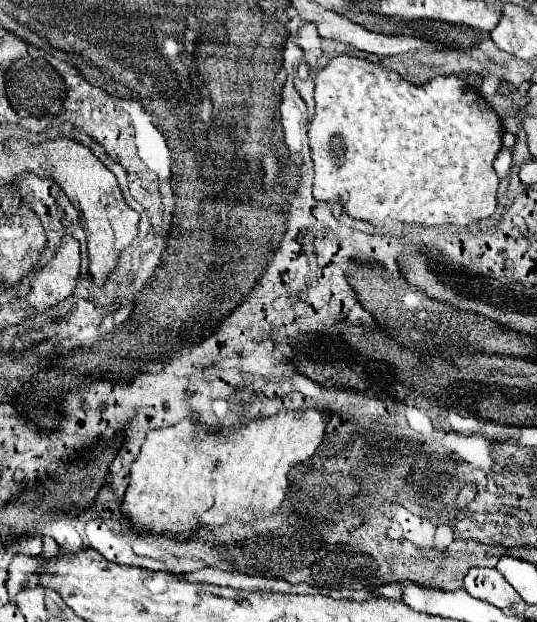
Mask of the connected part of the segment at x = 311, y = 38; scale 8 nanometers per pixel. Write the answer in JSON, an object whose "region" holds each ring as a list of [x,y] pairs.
{"region":[[[305,23],[297,31],[297,35],[291,33],[289,37],[295,41],[295,45],[299,45],[303,49],[305,61],[313,67],[315,65],[315,59],[321,55],[321,47],[317,45],[317,25],[315,23]]]}

